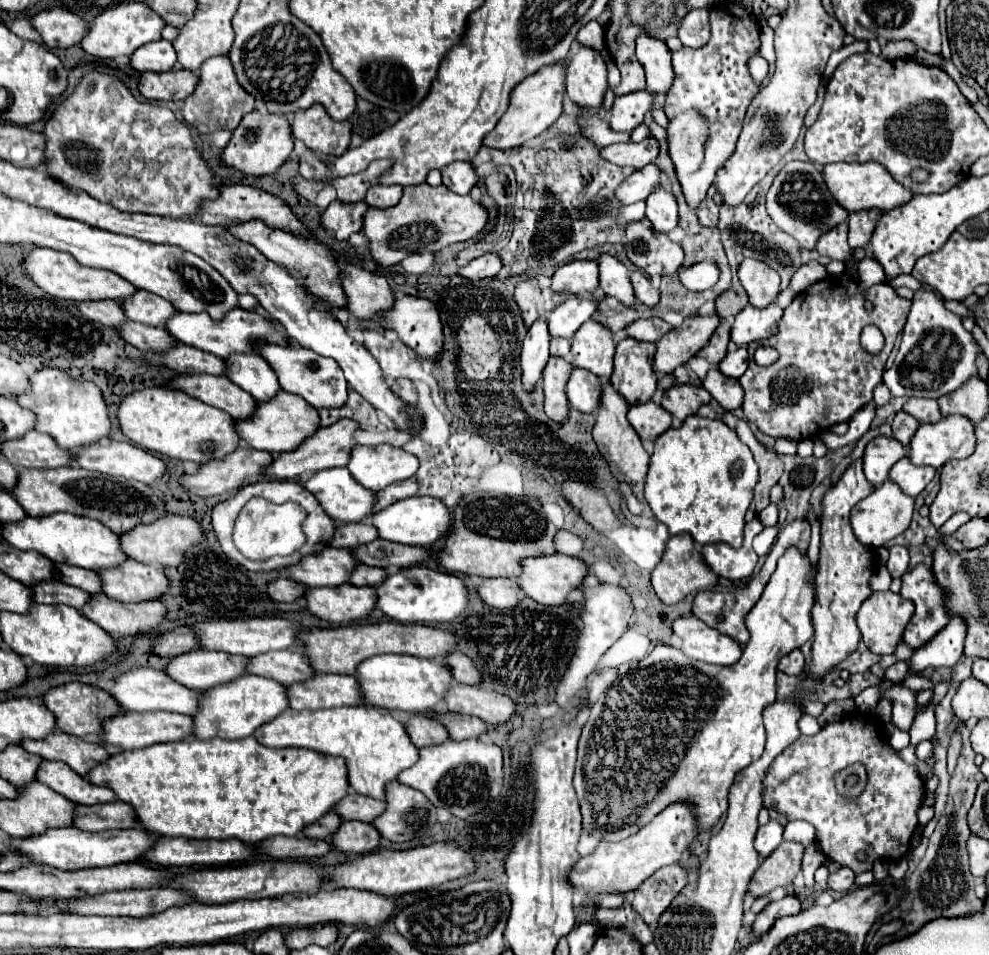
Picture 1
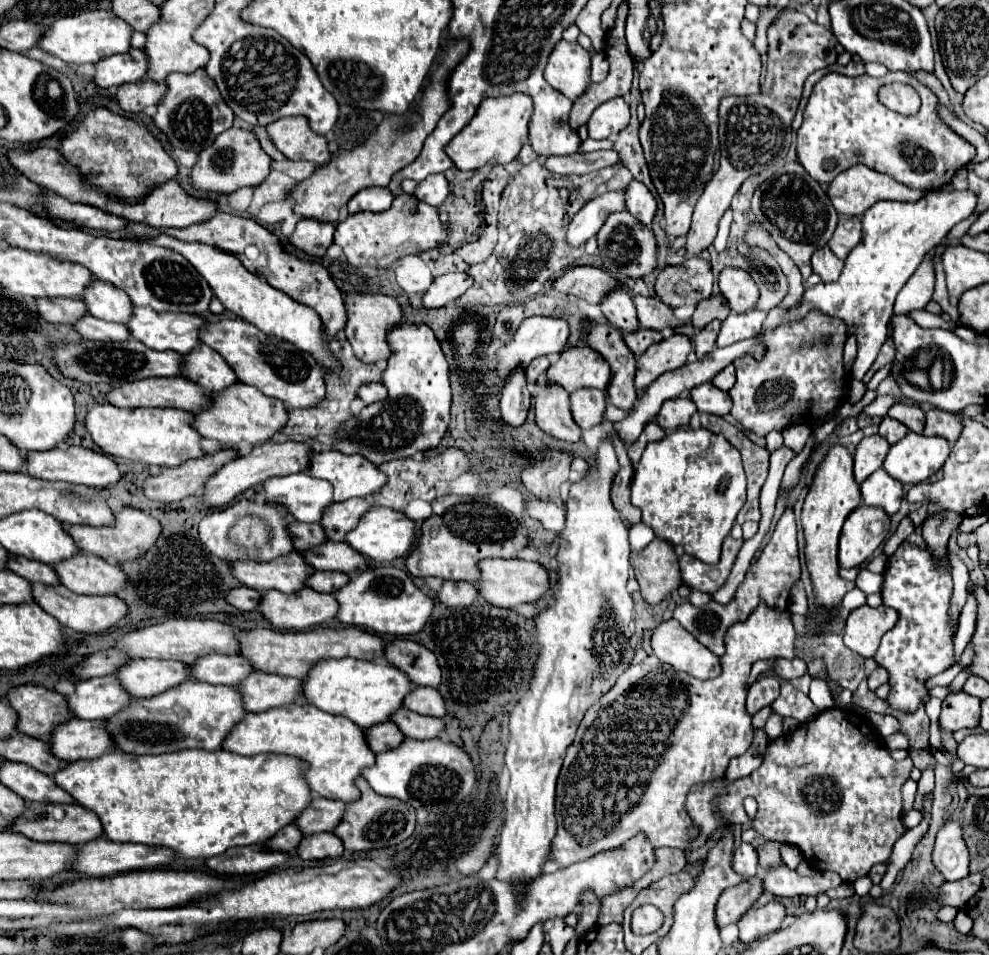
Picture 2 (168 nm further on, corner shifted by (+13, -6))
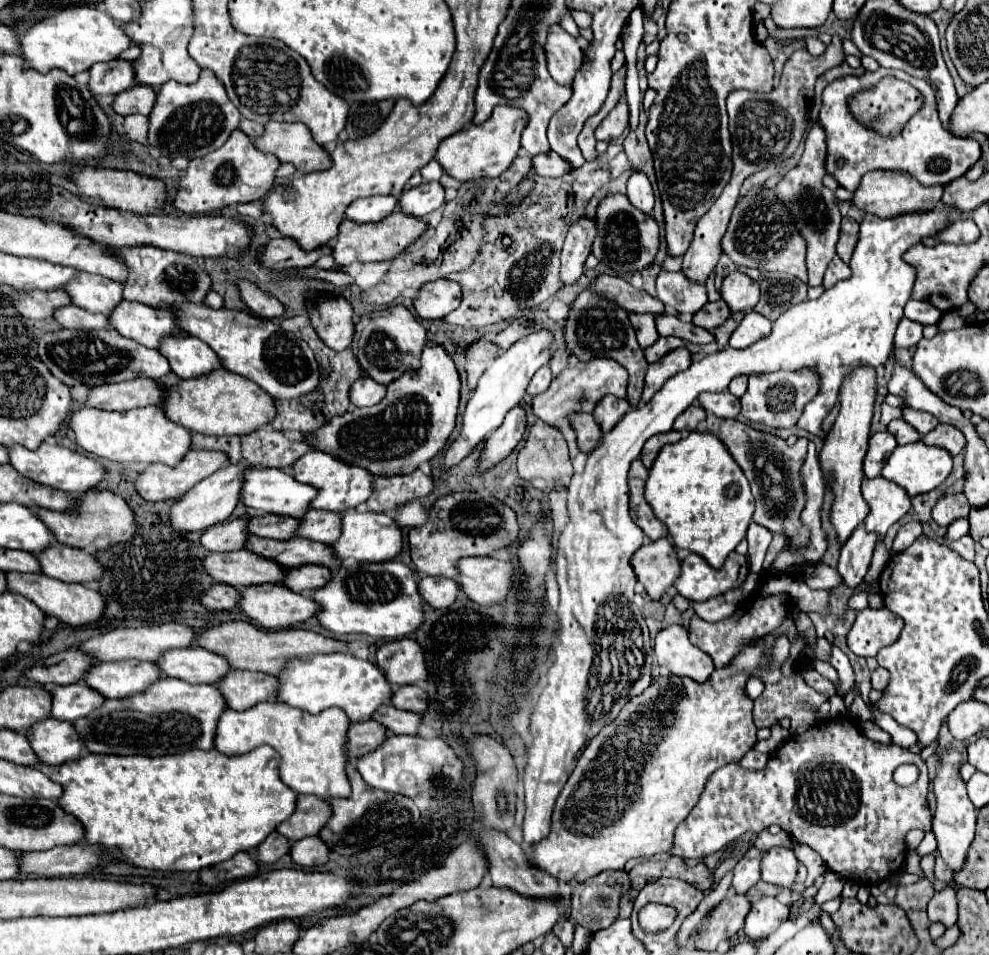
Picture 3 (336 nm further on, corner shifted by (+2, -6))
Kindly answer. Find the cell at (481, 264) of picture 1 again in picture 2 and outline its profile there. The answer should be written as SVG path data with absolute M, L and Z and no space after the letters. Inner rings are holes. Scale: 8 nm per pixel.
M451 272L437 276L431 288L423 296L423 306L427 308L445 306L449 300L455 300L461 294L465 294L465 290L471 286L473 286L473 278L469 278L467 272Z

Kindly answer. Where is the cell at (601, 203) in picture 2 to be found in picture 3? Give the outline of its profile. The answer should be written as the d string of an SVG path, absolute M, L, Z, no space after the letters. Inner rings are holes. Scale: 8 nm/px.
M580 218L570 226L562 250L562 266L560 266L562 286L574 284L582 276L584 262L592 250L594 236L596 236L596 226L592 218Z

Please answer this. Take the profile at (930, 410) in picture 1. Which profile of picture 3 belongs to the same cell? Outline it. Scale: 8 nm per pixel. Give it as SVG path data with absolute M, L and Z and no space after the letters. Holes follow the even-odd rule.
M904 408L902 412L904 412L904 420L906 420L912 428L916 428L920 436L928 434L928 432L938 424L936 418L932 418L932 414L928 414L928 412L914 410L914 408Z

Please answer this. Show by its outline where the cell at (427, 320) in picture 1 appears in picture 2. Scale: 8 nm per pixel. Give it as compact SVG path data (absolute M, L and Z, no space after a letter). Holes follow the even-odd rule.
M401 322L397 326L389 328L389 364L383 372L383 384L389 390L389 398L381 404L369 404L361 410L359 416L351 418L341 426L337 432L339 444L335 446L337 450L343 450L345 454L361 454L369 458L375 466L389 462L389 460L399 460L413 456L415 452L423 452L429 448L435 448L439 440L443 438L447 426L449 426L449 406L451 406L451 384L449 384L449 364L441 352L441 346L433 334L433 330L427 324L409 324Z

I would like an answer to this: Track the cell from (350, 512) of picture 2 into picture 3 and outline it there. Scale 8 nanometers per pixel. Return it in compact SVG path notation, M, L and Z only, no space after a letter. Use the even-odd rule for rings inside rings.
M308 510L300 518L296 536L308 538L314 542L322 542L322 544L332 544L336 538L340 538L340 514Z

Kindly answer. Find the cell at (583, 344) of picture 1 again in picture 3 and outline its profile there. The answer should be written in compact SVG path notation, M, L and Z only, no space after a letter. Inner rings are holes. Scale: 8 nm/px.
M594 358L592 362L578 362L574 368L562 370L560 376L556 376L550 384L550 388L544 394L538 394L532 398L532 412L542 422L558 428L570 448L570 456L574 458L580 450L576 444L576 434L570 426L570 412L592 412L594 406L606 396L612 394L616 398L626 398L626 386L628 386L628 372L614 360L608 358Z

